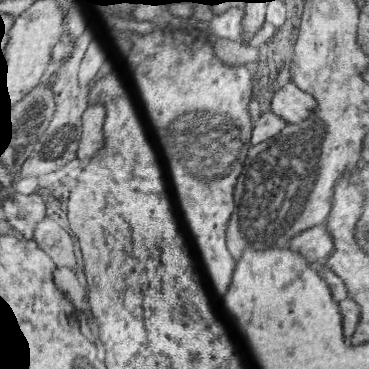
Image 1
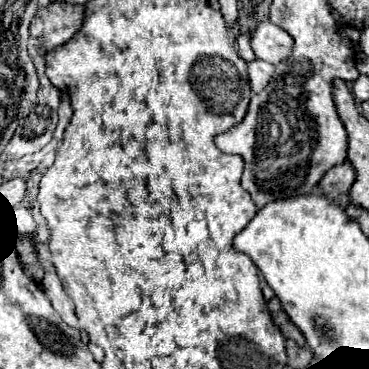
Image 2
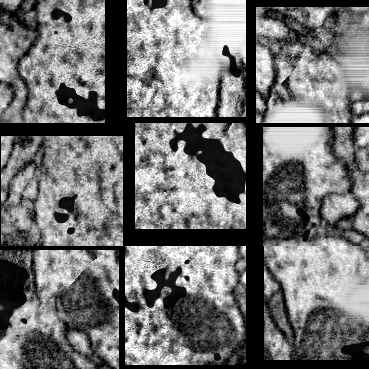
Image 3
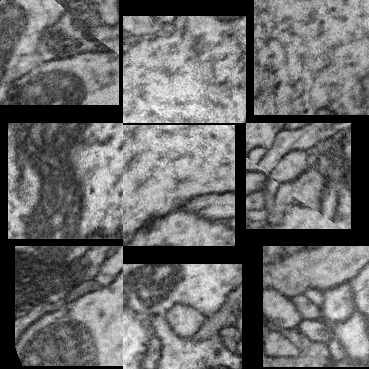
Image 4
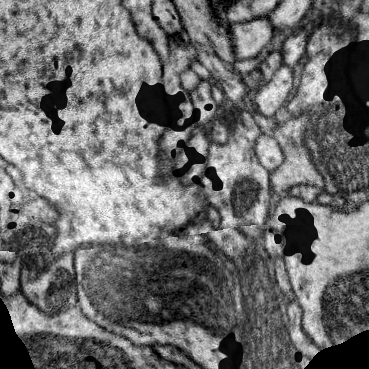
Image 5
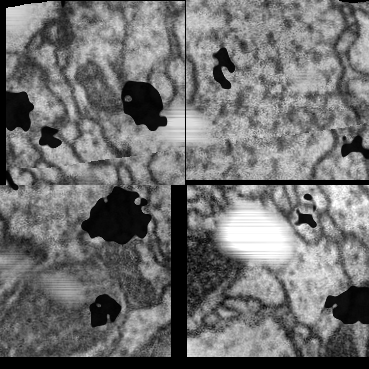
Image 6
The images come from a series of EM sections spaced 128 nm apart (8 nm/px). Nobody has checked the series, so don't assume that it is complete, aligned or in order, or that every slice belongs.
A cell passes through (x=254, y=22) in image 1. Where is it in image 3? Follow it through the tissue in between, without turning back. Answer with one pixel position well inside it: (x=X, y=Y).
(x=232, y=97)

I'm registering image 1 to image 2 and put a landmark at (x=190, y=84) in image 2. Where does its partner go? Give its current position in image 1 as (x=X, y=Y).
(x=179, y=145)

